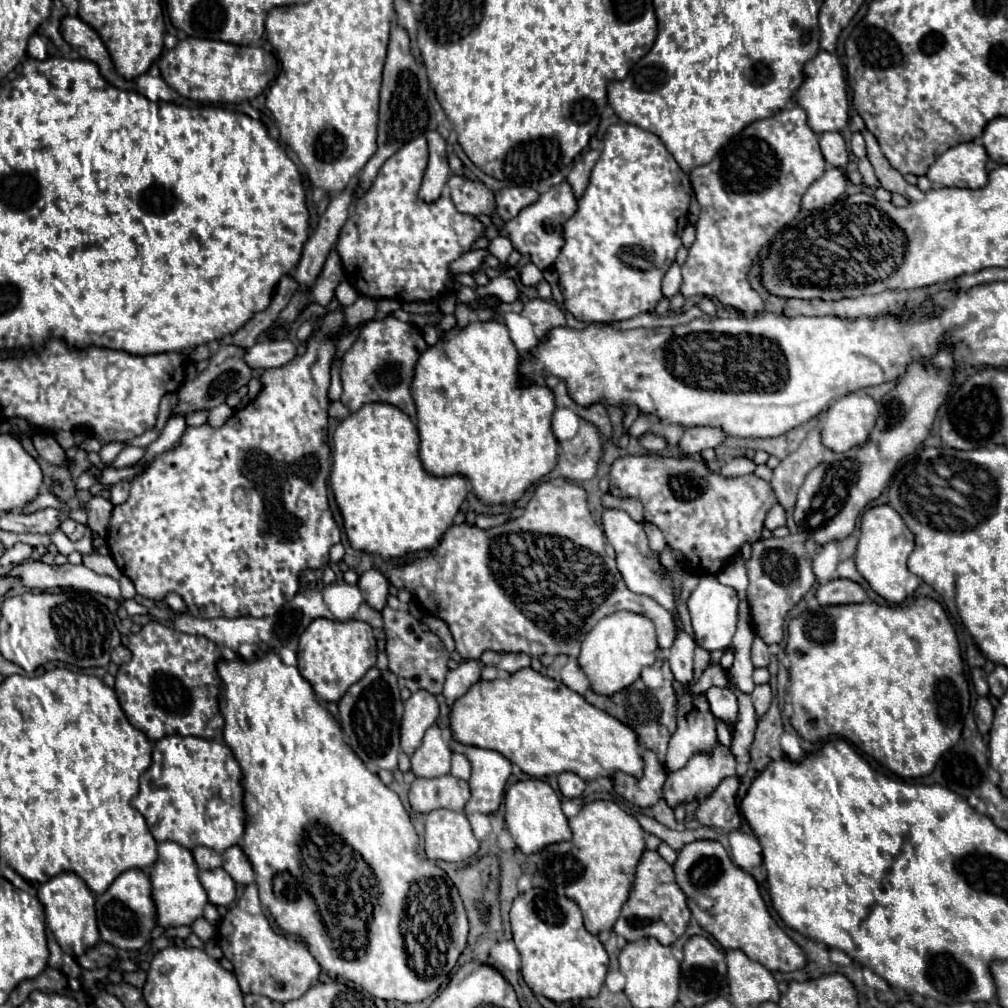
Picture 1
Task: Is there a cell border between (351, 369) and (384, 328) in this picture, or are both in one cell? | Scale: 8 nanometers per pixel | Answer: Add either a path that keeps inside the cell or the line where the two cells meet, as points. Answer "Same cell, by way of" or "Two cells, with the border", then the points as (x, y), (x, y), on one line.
Same cell, by way of (351, 372), (357, 377), (362, 360), (369, 355), (374, 330)

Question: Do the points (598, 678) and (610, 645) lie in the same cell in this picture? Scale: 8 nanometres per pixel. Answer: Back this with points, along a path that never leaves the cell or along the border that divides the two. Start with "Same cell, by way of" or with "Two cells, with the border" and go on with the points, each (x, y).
Same cell, by way of (604, 656)

